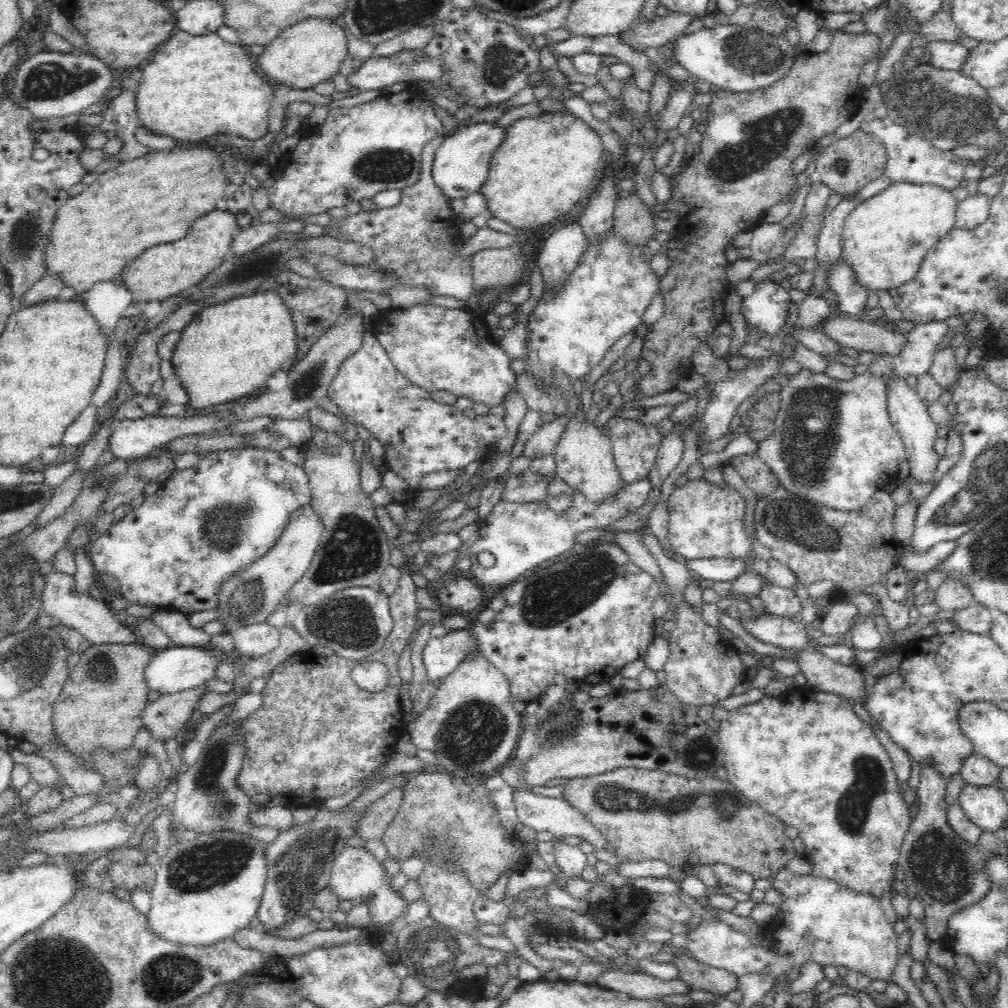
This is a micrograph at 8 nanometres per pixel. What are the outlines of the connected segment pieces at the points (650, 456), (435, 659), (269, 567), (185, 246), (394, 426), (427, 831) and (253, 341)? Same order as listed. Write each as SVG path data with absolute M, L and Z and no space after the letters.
M612 416L608 420L612 433L614 465L625 483L646 479L655 465L663 437L656 426L639 426L636 419Z
M470 629L450 630L443 637L430 637L421 652L426 672L424 684L438 684L456 668L460 660L474 652L481 654Z
M310 503L296 509L288 519L282 534L270 546L270 550L256 558L242 572L222 584L217 594L217 622L222 623L221 633L231 634L238 627L266 623L266 619L281 604L285 594L300 578L307 574L316 554L324 525Z
M214 209L197 218L186 238L148 248L134 258L122 272L122 282L132 292L135 303L166 301L170 297L189 290L200 282L208 272L220 266L228 256L233 241L232 234L238 228L237 218L228 211Z
M367 329L364 332L362 347L342 362L336 377L326 390L326 396L346 418L356 425L361 425L381 444L384 448L387 469L402 478L408 485L408 490L414 489L416 492L421 492L419 482L424 475L464 468L476 459L485 460L490 451L495 449L496 442L506 438L508 427L506 427L504 415L488 413L468 419L453 405L443 405L432 400L428 391L412 385L394 369L388 354L375 335Z
M426 769L413 777L409 775L403 789L402 805L392 824L383 835L382 845L389 858L396 862L413 857L423 850L423 841L432 835L446 839L454 847L455 866L466 875L474 888L486 890L498 880L501 872L517 872L532 865L523 854L520 838L506 842L497 810L490 807L491 798L484 785L472 788L466 780L451 777L441 769Z
M260 290L252 296L234 298L224 304L204 308L192 324L181 331L172 365L188 393L189 404L194 409L205 409L230 400L242 402L258 394L259 388L266 385L266 380L276 370L291 367L298 360L297 343L292 313L282 298L272 290Z

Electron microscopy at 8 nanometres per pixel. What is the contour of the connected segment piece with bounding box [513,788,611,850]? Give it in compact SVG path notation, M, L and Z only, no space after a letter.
M514 788L513 801L518 821L520 821L524 827L531 828L536 831L536 833L547 832L556 838L576 836L588 841L594 849L606 850L611 848L606 838L600 834L597 828L594 828L586 819L586 816L583 816L576 808L573 808L568 802L562 799L534 794L528 789Z

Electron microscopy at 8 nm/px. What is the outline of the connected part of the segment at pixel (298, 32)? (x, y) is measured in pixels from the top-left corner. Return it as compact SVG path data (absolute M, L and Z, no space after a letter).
M308 17L286 27L272 42L264 48L258 58L258 66L265 78L272 78L273 83L284 83L292 89L313 89L324 83L338 72L340 64L348 57L347 36L345 29L337 20Z

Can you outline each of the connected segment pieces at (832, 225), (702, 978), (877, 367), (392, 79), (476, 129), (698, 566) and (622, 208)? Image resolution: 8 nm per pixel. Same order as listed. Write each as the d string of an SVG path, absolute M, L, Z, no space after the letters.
M843 198L826 214L821 223L818 240L816 240L817 253L815 258L819 264L832 264L836 258L843 256L841 243L843 222L858 203L858 201Z
M685 950L672 952L670 962L678 968L677 979L692 989L724 995L737 988L738 977L732 972L698 962L694 957L688 956Z
M874 353L875 359L868 365L866 374L882 378L886 381L886 406L888 407L888 416L896 431L904 442L909 463L909 474L914 476L918 482L932 482L937 480L938 472L936 466L942 460L940 456L933 451L934 442L937 438L937 427L928 415L928 406L918 398L914 388L909 387L908 383L894 371L892 358L882 353Z
M398 51L387 57L376 57L362 61L358 70L353 70L346 76L350 89L356 88L359 93L369 90L379 91L381 88L392 86L396 82L408 80L438 80L442 76L442 65L438 61L428 59L421 51Z
M476 123L460 129L453 135L447 135L444 142L436 149L430 172L432 181L436 183L442 194L445 194L449 199L464 198L470 192L480 189L484 180L486 180L486 176L488 176L489 160L492 158L492 154L496 152L496 148L500 146L500 142L504 140L504 132L504 128L493 123Z
M701 558L682 562L688 571L693 571L704 580L714 583L727 582L736 579L745 572L742 559Z
M632 190L629 194L620 193L619 199L615 204L614 216L613 231L629 244L637 244L646 248L648 240L656 234L650 207L644 203L635 190Z

